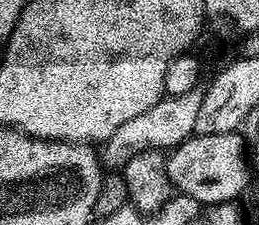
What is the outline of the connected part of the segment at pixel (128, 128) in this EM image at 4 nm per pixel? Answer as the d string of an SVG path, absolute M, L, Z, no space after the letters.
M199 87L178 97L163 96L143 114L128 119L101 144L98 154L103 168L108 171L120 171L132 155L139 154L142 150L169 151L193 136L197 132L196 118L200 113L204 93L205 90Z

